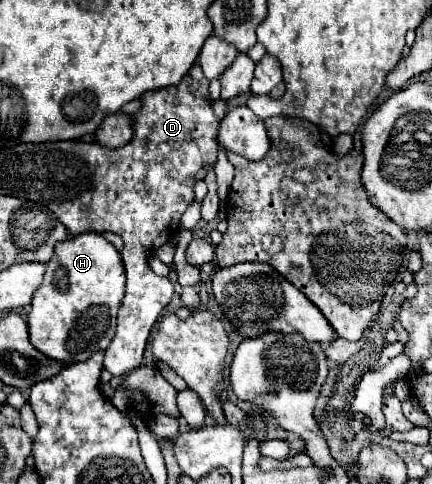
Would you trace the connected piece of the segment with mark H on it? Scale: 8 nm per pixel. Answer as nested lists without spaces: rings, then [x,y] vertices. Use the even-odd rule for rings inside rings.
[[[80,233],[62,243],[56,243],[52,259],[46,263],[42,285],[34,291],[32,311],[28,315],[28,331],[32,345],[60,363],[78,363],[88,359],[94,351],[106,349],[116,331],[116,313],[122,305],[126,285],[126,271],[122,267],[120,251],[100,233]]]

